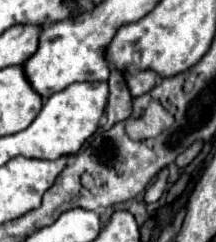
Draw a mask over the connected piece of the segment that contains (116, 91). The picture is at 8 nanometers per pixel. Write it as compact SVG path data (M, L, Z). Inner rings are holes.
M111 70L109 76L109 100L107 100L107 108L105 108L105 116L107 116L107 126L113 126L117 122L123 122L131 116L131 94L127 90L127 84L123 80L123 76L117 70Z

